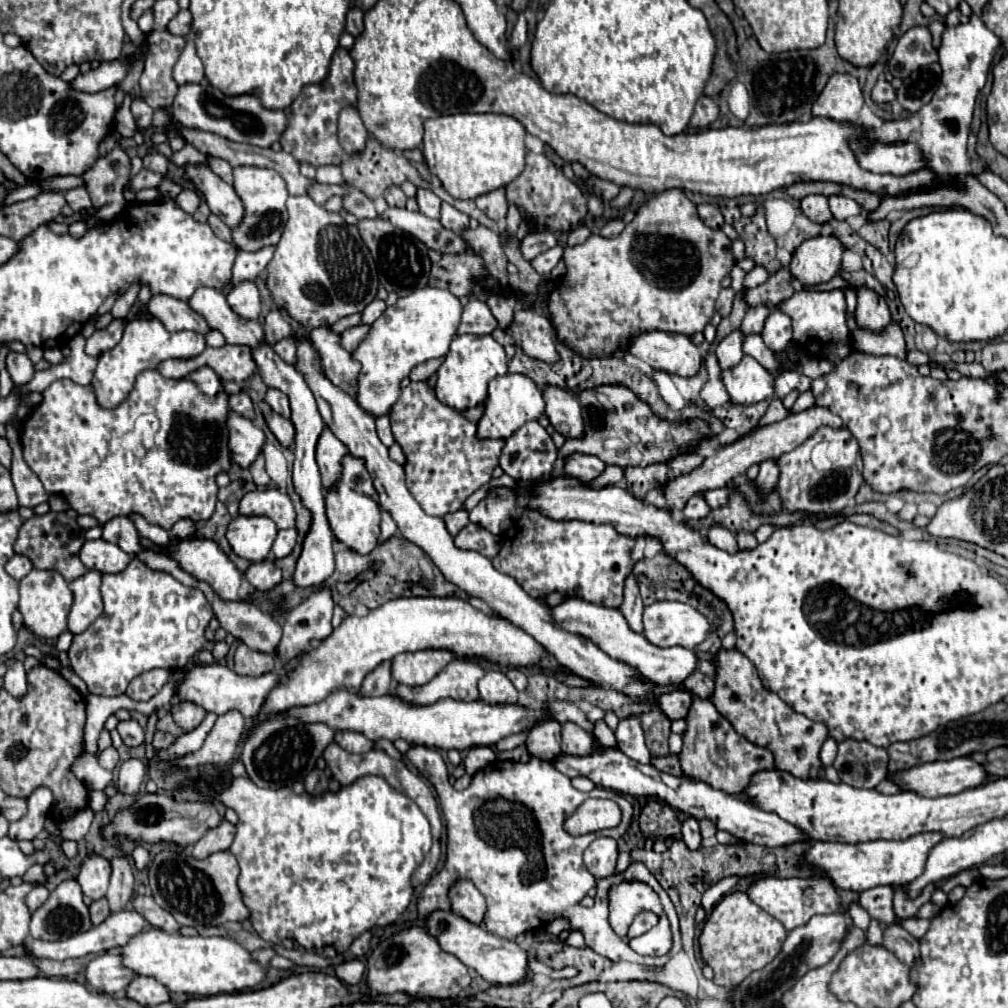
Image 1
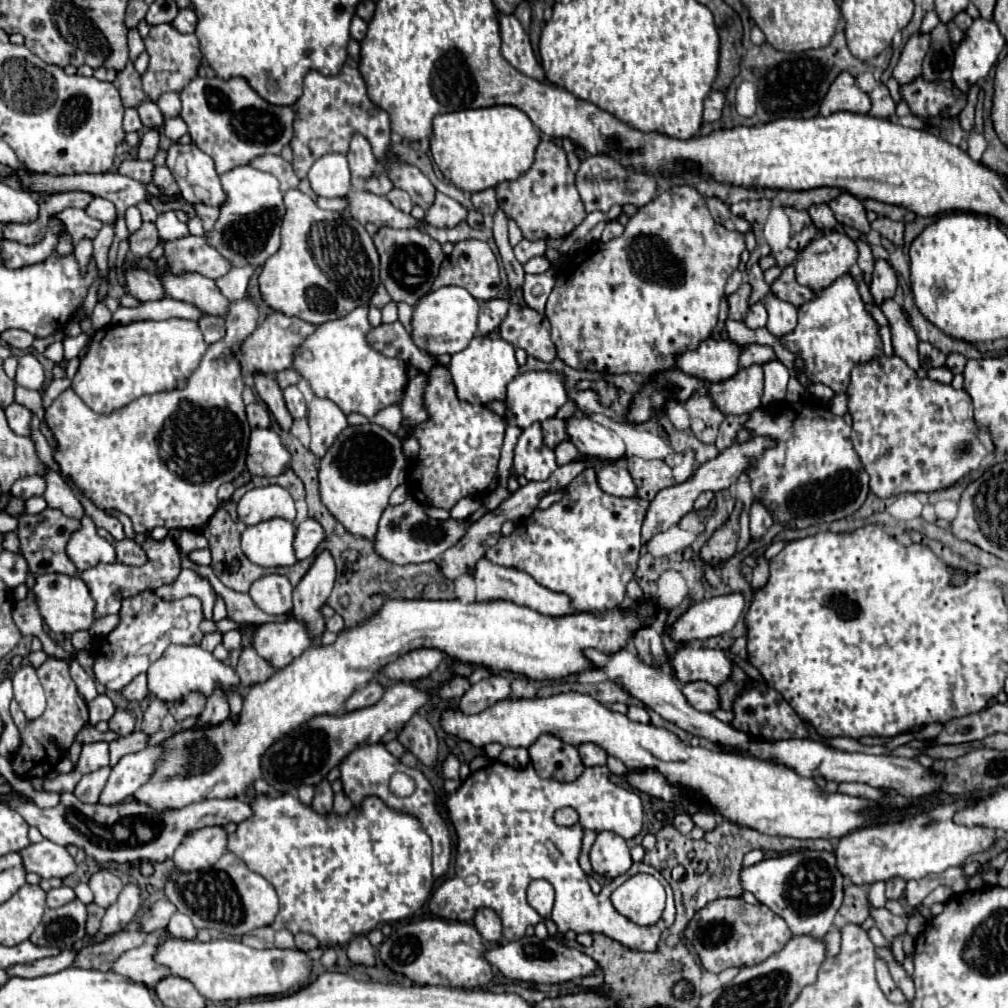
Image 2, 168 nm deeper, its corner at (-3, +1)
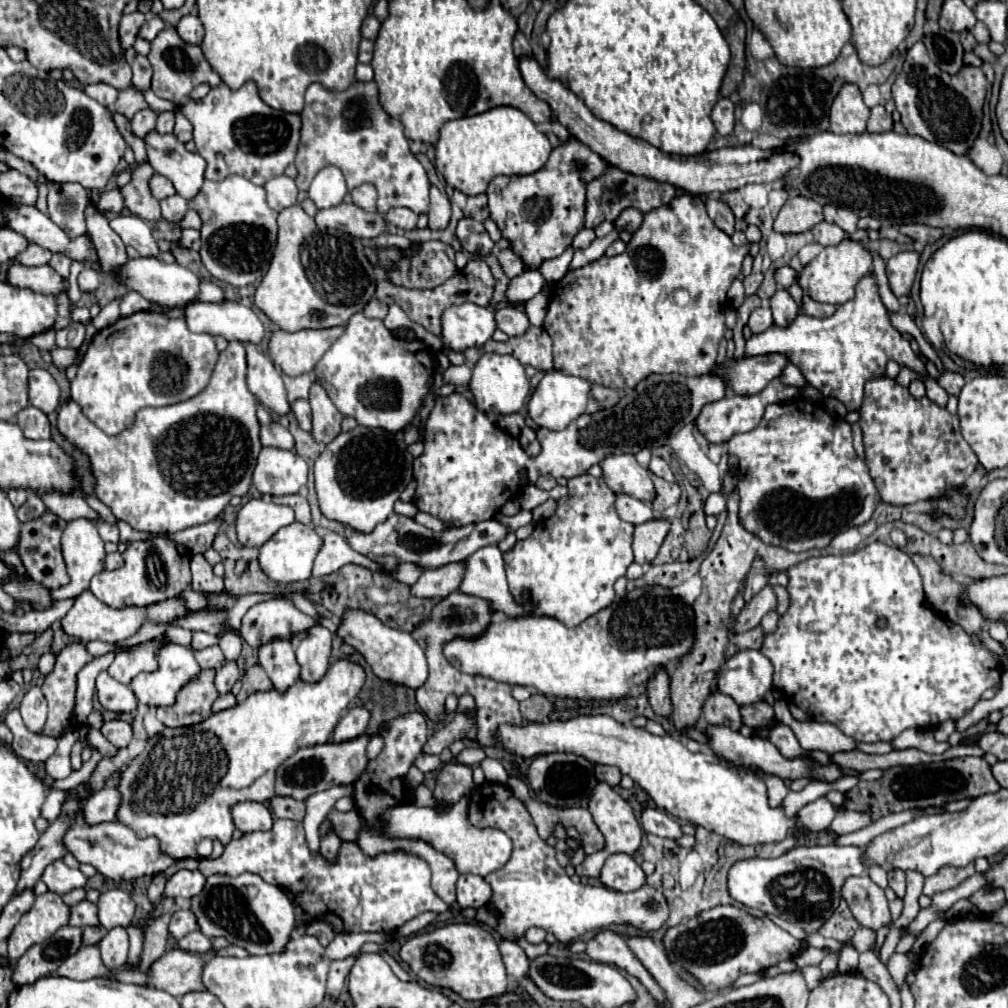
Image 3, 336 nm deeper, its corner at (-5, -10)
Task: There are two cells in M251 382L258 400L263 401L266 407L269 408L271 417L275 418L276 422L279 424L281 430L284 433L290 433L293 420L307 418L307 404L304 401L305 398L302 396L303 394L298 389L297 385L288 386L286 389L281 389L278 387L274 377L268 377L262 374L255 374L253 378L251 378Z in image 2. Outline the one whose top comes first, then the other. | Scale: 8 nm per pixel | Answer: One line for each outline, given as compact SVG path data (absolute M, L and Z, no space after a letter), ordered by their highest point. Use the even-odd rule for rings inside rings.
M255 374L251 378L251 382L258 400L263 401L266 407L269 408L271 417L275 418L281 430L284 433L290 433L293 418L284 402L282 389L278 387L274 377Z
M297 385L288 386L288 388L282 389L282 394L286 407L290 411L293 420L307 418L307 404Z

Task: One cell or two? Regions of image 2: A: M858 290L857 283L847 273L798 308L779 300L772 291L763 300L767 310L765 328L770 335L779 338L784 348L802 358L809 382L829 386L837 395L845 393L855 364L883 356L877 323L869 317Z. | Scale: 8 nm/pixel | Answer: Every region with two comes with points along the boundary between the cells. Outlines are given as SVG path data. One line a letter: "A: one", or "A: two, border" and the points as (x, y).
A: two, border (798, 308), (795, 326), (781, 339)

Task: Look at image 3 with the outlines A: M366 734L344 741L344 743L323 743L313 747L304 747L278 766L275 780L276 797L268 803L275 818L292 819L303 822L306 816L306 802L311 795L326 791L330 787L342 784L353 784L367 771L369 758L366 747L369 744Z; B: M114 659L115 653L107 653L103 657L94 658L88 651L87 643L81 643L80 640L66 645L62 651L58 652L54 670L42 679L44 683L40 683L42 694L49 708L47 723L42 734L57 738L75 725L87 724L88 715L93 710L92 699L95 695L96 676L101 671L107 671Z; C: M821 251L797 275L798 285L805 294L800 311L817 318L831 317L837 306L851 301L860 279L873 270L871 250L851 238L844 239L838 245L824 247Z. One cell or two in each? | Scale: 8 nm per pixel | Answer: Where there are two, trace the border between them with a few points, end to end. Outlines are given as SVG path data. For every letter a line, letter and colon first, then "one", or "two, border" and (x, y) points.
A: two, border (277, 796), (288, 796), (304, 800)
B: two, border (94, 659), (76, 675), (72, 711), (76, 724)
C: two, border (805, 294), (813, 300), (830, 302), (837, 305)

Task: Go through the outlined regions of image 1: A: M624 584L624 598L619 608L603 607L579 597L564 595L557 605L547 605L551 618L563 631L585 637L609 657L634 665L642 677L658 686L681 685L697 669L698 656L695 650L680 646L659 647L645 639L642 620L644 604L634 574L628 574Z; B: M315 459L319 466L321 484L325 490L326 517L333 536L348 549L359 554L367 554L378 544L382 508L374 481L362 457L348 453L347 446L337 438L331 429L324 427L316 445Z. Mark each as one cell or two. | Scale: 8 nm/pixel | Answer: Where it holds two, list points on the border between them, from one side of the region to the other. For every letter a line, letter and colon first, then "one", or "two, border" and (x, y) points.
A: two, border (619, 608), (628, 626), (635, 632), (642, 634)
B: two, border (347, 451), (340, 460), (337, 482), (329, 490), (325, 491)

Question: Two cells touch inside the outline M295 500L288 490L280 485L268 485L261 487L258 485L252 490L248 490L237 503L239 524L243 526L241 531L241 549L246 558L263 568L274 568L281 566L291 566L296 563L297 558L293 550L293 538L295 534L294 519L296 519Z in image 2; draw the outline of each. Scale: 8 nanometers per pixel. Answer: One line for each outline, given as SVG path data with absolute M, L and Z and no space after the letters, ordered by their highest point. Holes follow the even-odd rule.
M258 485L248 490L237 503L239 524L253 526L272 518L283 518L287 522L296 519L295 500L288 490L280 485Z
M272 518L253 526L243 526L241 549L246 558L263 568L291 566L297 558L293 550L295 524Z

